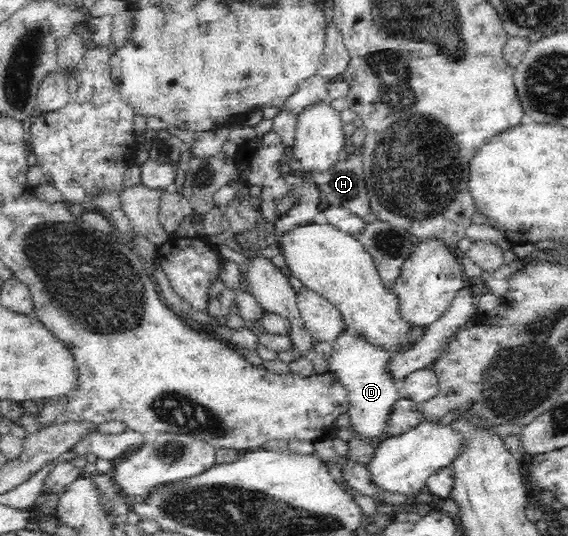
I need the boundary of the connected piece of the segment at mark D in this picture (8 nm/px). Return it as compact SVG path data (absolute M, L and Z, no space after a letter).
M346 328L331 343L331 346L333 352L328 359L330 371L336 373L340 382L350 390L348 417L350 418L352 431L358 439L364 441L384 441L388 438L387 431L392 417L393 405L400 399L398 388L394 385L394 381L389 378L389 374L385 372L392 354L368 344L349 328Z

